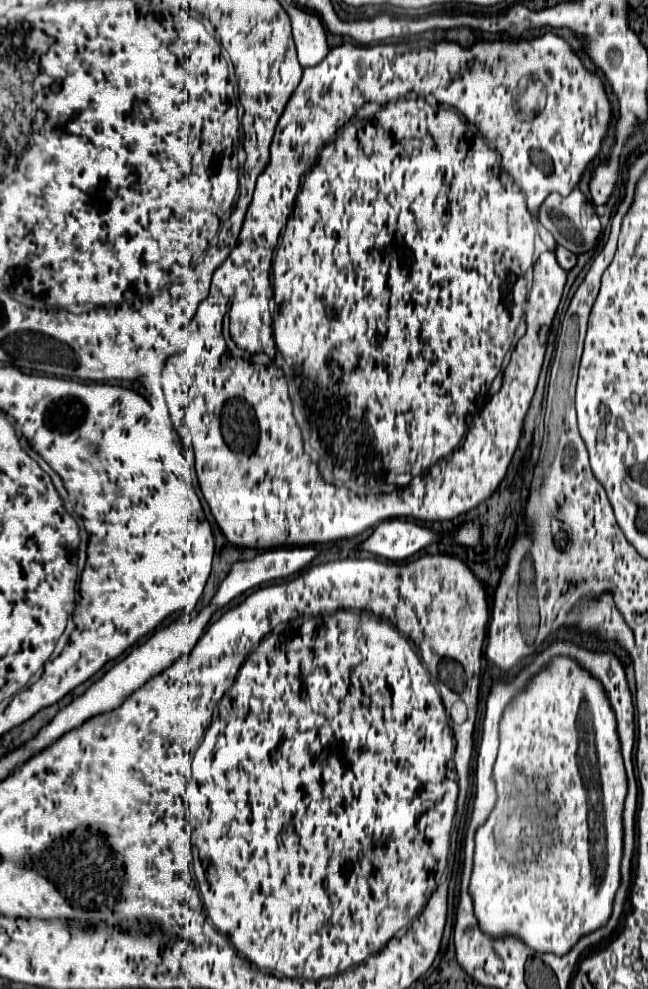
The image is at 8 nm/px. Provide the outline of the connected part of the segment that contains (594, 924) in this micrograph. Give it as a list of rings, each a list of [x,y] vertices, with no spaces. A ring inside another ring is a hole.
[[[553,658],[553,662],[541,670],[531,684],[525,688],[525,692],[517,694],[515,700],[505,708],[505,714],[501,718],[501,746],[499,746],[499,758],[493,770],[493,779],[496,784],[498,801],[499,800],[523,800],[523,802],[515,802],[509,810],[507,810],[507,818],[513,816],[513,820],[519,822],[521,828],[521,844],[517,844],[515,840],[499,840],[495,838],[495,830],[503,830],[505,818],[493,818],[495,822],[491,822],[491,814],[487,822],[478,828],[475,834],[475,850],[473,857],[473,876],[471,876],[469,890],[475,902],[475,916],[479,920],[479,926],[483,932],[491,934],[493,938],[499,938],[503,934],[519,934],[523,938],[523,942],[527,942],[527,946],[531,946],[531,950],[535,952],[553,952],[553,954],[567,954],[567,950],[571,950],[571,946],[575,946],[575,942],[583,936],[589,934],[591,930],[597,930],[599,926],[603,926],[603,922],[607,922],[607,918],[611,916],[611,906],[613,906],[613,898],[615,898],[615,890],[619,888],[619,864],[621,864],[621,850],[623,850],[623,826],[621,826],[621,814],[623,814],[623,800],[627,796],[627,776],[625,776],[625,768],[623,768],[623,760],[619,754],[619,738],[615,734],[615,714],[607,702],[607,696],[603,692],[603,686],[597,678],[591,678],[591,674],[587,674],[575,660],[571,658]],[[540,782],[547,782],[547,804],[551,804],[549,816],[555,820],[553,824],[553,844],[549,854],[533,854],[539,852],[539,848],[549,840],[545,836],[545,830],[551,828],[551,822],[547,822],[543,818],[545,810],[541,808],[540,800]],[[491,824],[495,824],[497,828],[491,830]]]

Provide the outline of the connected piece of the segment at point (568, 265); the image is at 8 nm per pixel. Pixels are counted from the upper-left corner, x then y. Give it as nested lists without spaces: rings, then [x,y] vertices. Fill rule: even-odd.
[[[557,246],[557,258],[559,258],[559,264],[563,266],[563,270],[571,270],[577,264],[577,256],[563,246]]]

